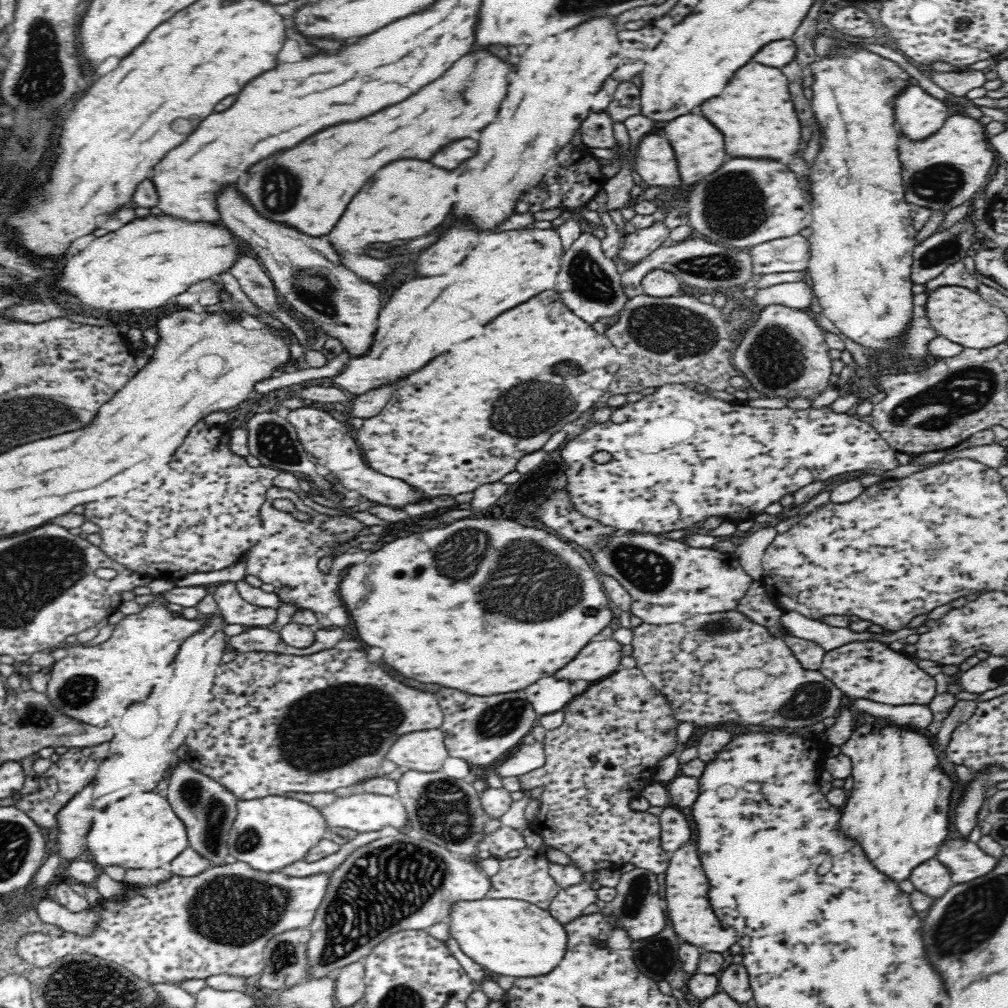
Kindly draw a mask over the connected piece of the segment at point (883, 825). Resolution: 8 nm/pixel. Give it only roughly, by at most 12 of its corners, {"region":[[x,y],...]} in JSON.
{"region":[[853,730],[841,832],[902,882],[948,838],[926,735]]}

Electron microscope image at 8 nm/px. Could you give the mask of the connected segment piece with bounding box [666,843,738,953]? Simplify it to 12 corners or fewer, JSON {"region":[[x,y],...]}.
{"region":[[696,844],[671,854],[668,918],[700,950],[738,942],[710,904]]}

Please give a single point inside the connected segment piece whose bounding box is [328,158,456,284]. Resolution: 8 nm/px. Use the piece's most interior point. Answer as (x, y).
(400, 203)

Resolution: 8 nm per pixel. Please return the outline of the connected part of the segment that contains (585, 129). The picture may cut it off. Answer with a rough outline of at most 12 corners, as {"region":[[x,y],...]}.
{"region":[[591,110],[580,128],[587,148],[616,145],[606,111]]}

